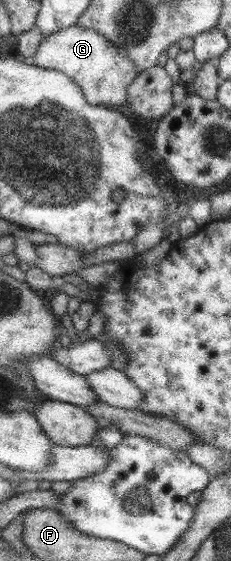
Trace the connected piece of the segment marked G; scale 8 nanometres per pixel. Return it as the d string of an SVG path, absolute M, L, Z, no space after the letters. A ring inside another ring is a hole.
M78 24L43 37L32 57L32 64L66 73L84 91L90 104L107 104L114 108L127 109L129 84L139 75L136 63L124 55L112 40L105 39L99 31Z

